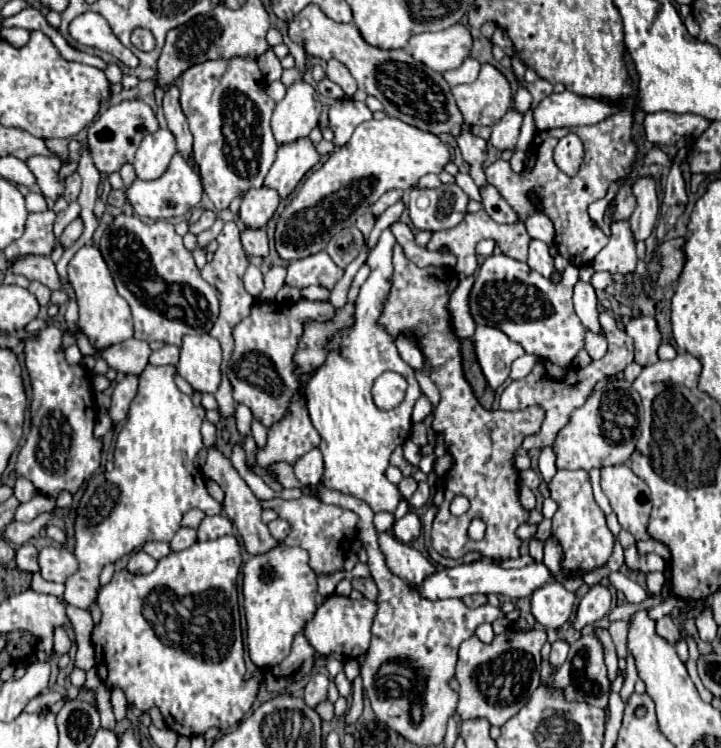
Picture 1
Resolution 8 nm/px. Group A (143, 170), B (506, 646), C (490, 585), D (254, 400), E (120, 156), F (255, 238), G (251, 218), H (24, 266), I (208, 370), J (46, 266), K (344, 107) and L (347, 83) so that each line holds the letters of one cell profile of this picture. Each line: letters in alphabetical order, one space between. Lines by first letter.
A
B
C
D
E
F
G
H J
I
K
L

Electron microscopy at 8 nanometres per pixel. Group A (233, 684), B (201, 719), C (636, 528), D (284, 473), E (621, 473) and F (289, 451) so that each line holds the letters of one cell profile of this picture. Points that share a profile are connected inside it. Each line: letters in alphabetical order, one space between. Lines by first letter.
A B
C E
D
F

